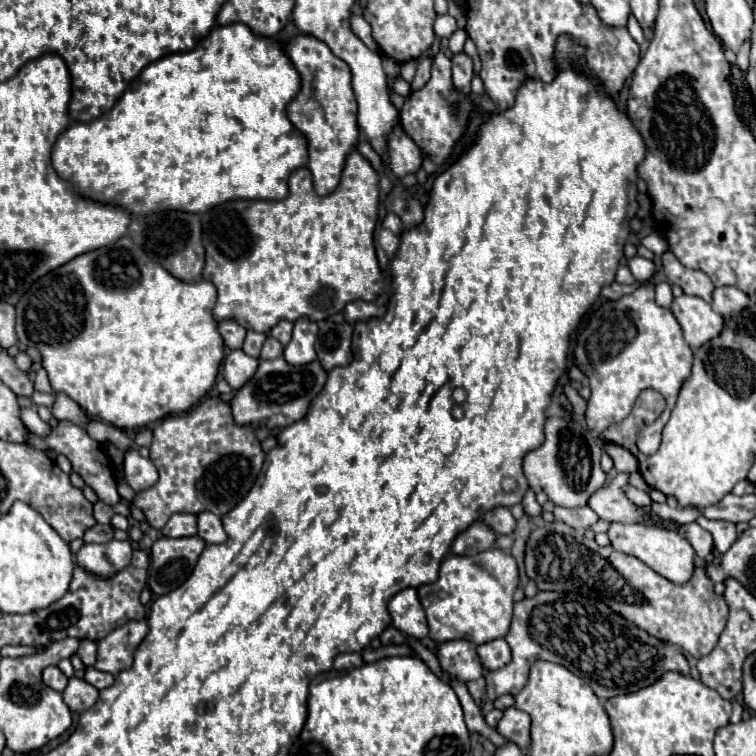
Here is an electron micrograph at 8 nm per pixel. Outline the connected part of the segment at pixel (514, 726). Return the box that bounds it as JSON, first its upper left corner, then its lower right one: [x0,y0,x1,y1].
[496,708,530,750]

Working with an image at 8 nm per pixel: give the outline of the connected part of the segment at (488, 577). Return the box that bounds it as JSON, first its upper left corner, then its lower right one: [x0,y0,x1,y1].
[418,548,516,644]

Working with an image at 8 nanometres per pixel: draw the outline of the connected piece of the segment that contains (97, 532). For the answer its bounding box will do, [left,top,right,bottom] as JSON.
[84,524,112,542]

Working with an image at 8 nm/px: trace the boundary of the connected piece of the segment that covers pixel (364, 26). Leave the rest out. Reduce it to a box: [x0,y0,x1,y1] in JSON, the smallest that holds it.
[350,14,378,52]

